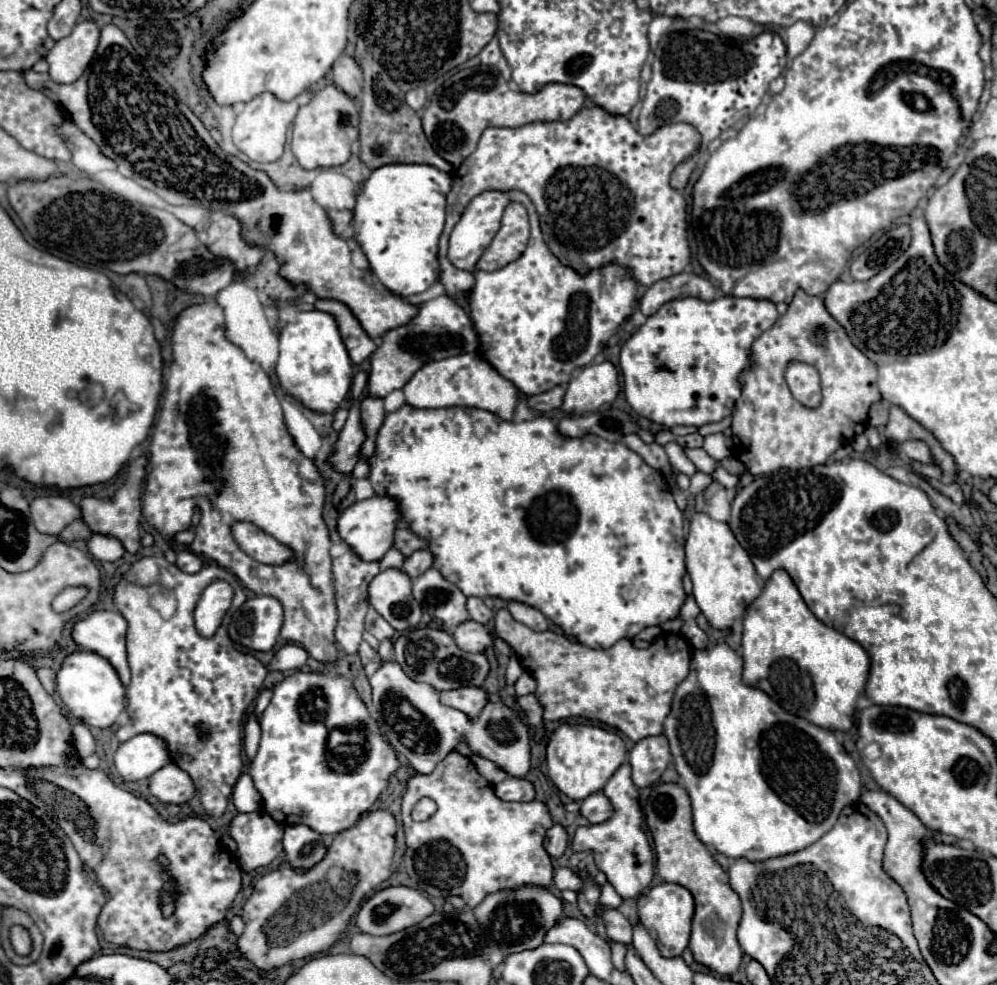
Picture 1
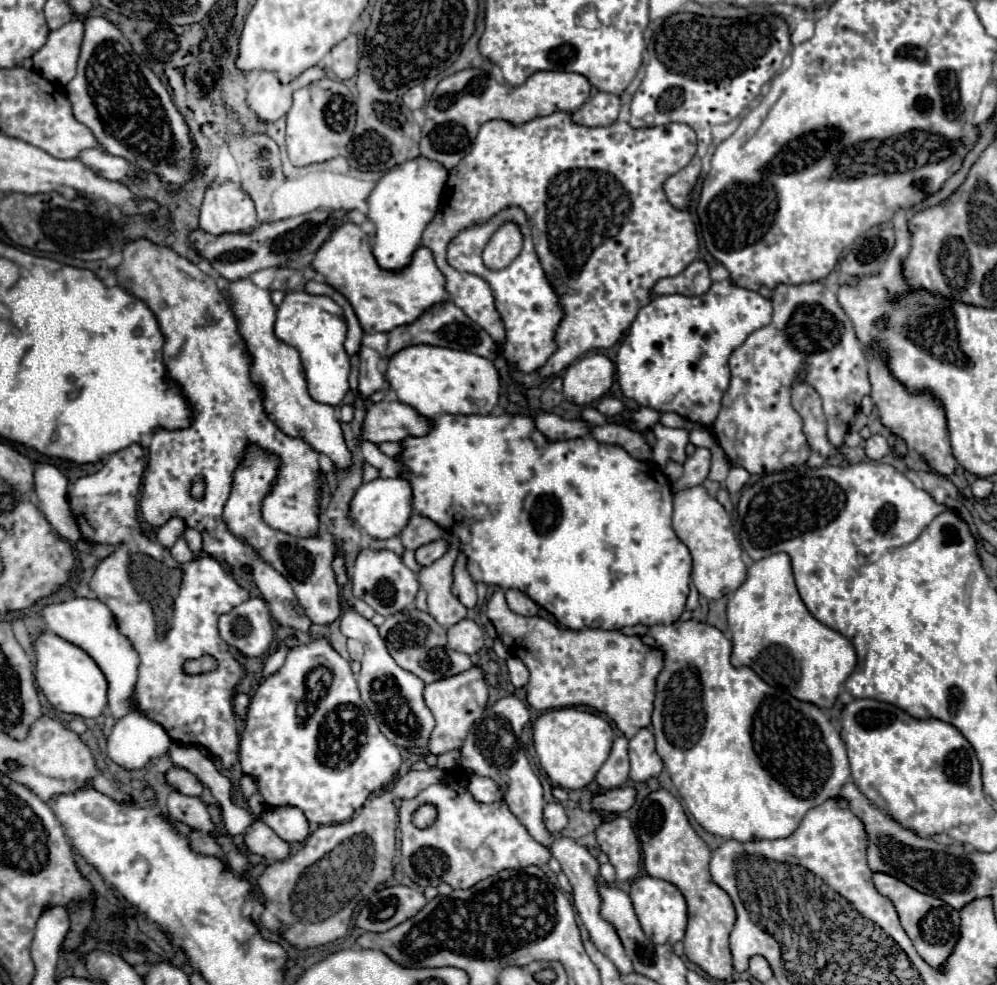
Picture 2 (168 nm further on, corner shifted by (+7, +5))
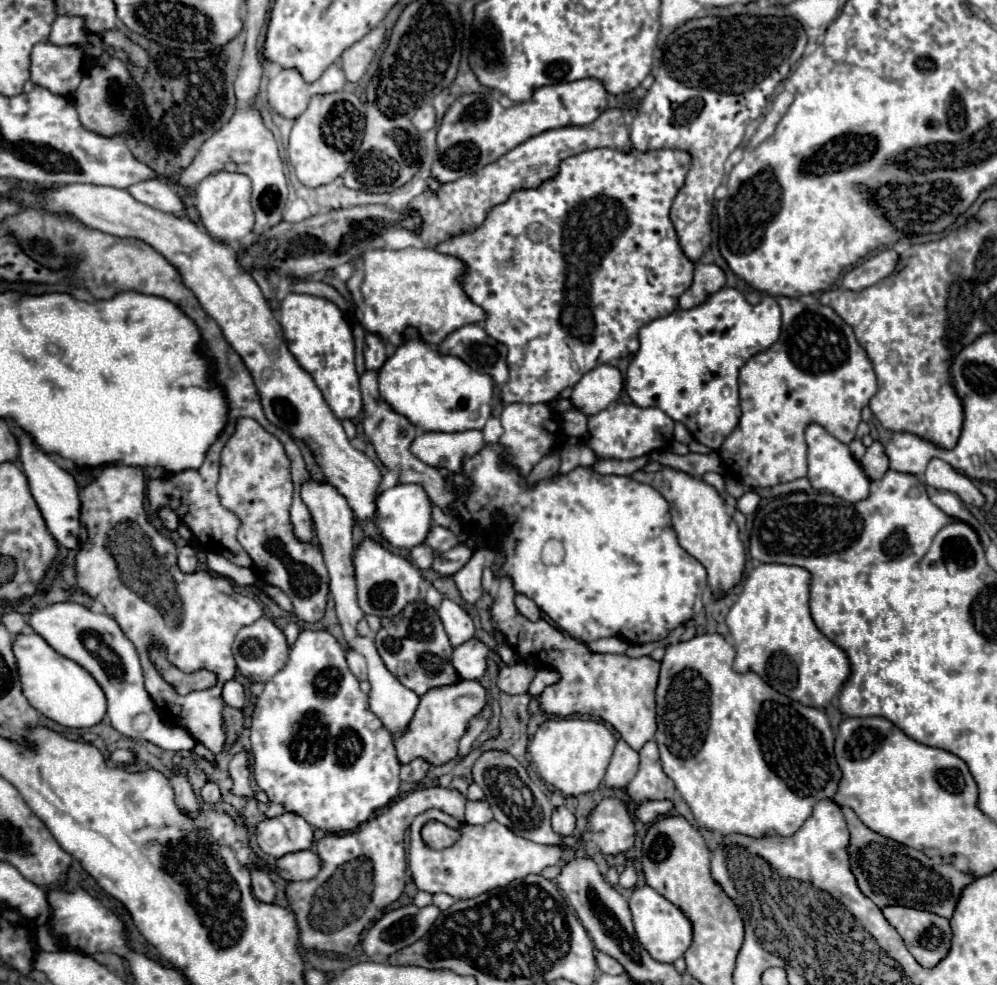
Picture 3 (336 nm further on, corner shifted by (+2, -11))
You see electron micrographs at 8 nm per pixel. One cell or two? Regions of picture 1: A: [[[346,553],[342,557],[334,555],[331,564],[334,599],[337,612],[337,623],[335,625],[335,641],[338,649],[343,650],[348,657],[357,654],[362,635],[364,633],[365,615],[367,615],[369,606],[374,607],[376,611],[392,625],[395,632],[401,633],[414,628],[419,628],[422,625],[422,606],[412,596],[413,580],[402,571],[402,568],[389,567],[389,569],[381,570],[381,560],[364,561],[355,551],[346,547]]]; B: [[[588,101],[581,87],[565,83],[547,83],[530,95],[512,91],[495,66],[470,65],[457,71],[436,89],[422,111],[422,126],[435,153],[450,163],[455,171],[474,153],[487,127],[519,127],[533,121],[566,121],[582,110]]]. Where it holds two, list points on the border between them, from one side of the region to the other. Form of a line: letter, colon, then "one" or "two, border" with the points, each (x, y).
A: two, border (381, 570), (367, 584), (366, 595), (369, 605)
B: one

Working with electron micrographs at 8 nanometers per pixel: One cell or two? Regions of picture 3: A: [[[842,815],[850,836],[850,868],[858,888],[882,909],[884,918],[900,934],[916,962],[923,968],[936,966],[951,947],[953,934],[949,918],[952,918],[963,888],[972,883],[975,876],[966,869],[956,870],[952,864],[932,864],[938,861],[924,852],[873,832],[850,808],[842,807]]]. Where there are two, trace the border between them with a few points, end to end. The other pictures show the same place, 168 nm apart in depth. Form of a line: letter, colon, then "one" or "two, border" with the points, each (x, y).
A: two, border (882, 909), (888, 905), (904, 905), (936, 913), (948, 919)

